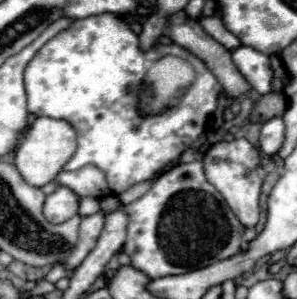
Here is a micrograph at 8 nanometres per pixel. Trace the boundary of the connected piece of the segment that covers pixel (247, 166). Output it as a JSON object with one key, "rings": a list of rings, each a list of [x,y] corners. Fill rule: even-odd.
{"rings":[[[232,139],[232,141],[220,141],[214,143],[206,155],[204,155],[204,175],[206,179],[224,195],[228,207],[236,213],[236,217],[242,221],[244,227],[254,227],[258,223],[258,199],[262,191],[262,181],[266,177],[262,163],[260,163],[260,151],[254,147],[248,139]]]}

